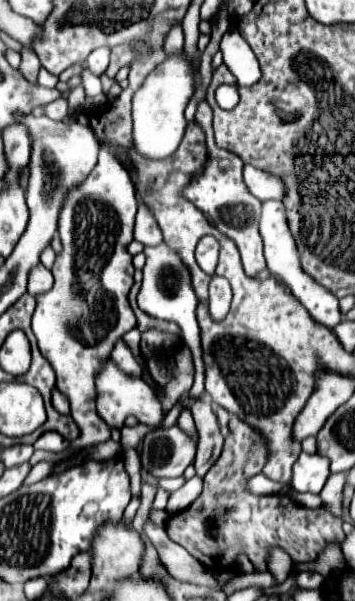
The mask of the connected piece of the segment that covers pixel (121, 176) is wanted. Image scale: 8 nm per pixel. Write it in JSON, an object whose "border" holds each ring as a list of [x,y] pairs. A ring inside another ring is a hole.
{"border":[[[100,144],[98,164],[84,182],[70,188],[62,202],[58,218],[62,252],[52,266],[54,286],[36,296],[32,330],[40,352],[56,370],[58,392],[70,400],[72,418],[80,428],[80,436],[72,442],[76,450],[110,438],[108,424],[96,414],[94,374],[110,356],[114,342],[128,330],[136,328],[136,316],[128,304],[128,292],[134,284],[134,266],[132,256],[126,252],[132,242],[136,208],[138,200],[130,174],[110,148]]]}

